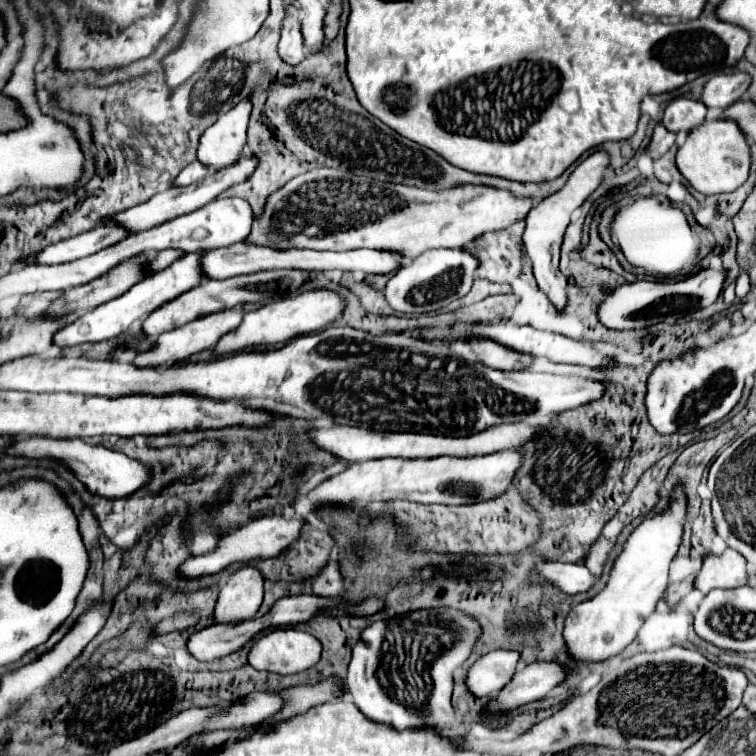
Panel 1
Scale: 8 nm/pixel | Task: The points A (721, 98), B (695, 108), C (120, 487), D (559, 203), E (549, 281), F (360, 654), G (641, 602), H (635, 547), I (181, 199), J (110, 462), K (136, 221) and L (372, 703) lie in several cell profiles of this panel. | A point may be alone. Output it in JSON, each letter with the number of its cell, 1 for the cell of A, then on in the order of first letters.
{"A":1,"B":2,"C":3,"D":4,"E":4,"F":5,"G":6,"H":6,"I":7,"J":3,"K":7,"L":5}

